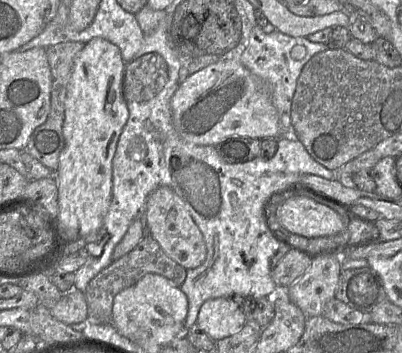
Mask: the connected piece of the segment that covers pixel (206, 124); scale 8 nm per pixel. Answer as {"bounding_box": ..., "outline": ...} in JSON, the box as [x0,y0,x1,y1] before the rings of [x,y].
{"bounding_box":[171,60,281,146],"outline":[[[220,60],[190,75],[181,83],[171,99],[172,121],[178,135],[194,145],[215,146],[231,136],[260,140],[281,137],[279,114],[272,102],[270,86],[245,68],[240,60]]]}

